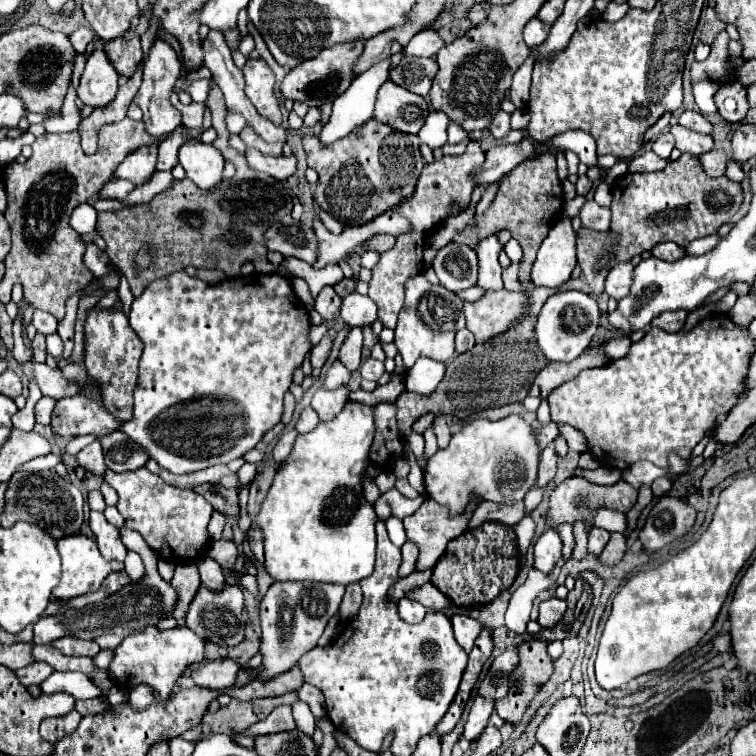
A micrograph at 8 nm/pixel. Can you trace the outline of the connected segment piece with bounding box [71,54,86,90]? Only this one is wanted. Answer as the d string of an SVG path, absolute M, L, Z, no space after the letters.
M76 54L73 60L73 74L72 74L71 82L76 90L79 86L80 77L85 67L85 60L86 57L81 54Z

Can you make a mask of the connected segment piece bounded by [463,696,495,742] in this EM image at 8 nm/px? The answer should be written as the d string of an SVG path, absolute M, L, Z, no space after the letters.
M475 696L473 700L473 706L471 706L471 712L469 712L469 718L465 722L465 730L463 730L463 736L473 742L481 736L481 732L485 730L487 722L489 722L489 716L493 712L493 700L487 700L483 696Z

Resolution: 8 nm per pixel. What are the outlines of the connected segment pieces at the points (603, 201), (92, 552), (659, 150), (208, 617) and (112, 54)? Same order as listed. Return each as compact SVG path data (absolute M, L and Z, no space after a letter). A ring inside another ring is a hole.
M601 182L595 188L595 202L599 206L609 206L611 204L611 190L609 190L609 184L607 182Z
M81 532L61 538L57 542L57 548L59 548L59 554L61 554L61 560L63 560L63 576L61 576L59 586L53 590L53 596L59 598L59 600L69 600L69 598L75 598L75 596L81 596L81 594L87 594L87 592L95 592L95 590L99 590L103 580L113 570L121 570L123 568L121 562L107 562L107 560L103 560L103 556L97 550L95 540L87 538Z
M663 132L657 136L657 140L653 142L653 152L661 158L669 158L671 150L675 148L675 140L671 136L671 132Z
M201 584L193 602L189 604L189 612L185 616L185 626L191 628L203 640L213 642L217 646L237 646L243 640L243 630L245 630L241 586L225 584L219 592L213 592Z
M125 32L119 38L103 42L103 50L111 60L111 64L115 66L115 70L119 72L119 76L125 76L125 78L133 76L143 56L141 40L139 40L139 34L135 32Z

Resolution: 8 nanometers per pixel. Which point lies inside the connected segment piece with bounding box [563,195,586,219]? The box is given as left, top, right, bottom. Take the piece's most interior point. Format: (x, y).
(572, 207)

